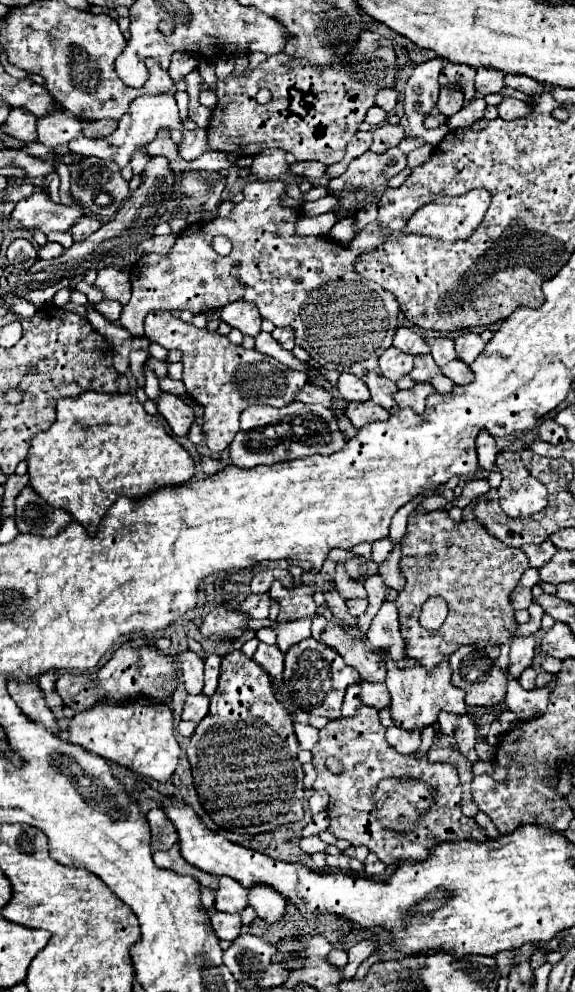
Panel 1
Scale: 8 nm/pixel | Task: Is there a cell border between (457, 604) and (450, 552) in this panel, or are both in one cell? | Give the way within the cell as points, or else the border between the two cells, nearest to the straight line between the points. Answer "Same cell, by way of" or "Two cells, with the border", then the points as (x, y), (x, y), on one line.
Same cell, by way of (458, 568)

